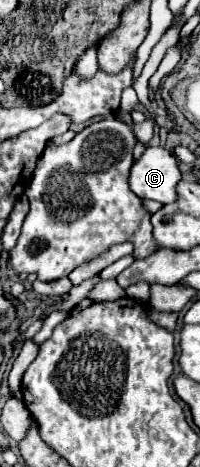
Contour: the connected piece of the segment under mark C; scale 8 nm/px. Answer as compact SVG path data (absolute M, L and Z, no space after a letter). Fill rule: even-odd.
M146 147L140 159L136 159L130 167L128 183L130 189L140 197L140 199L154 199L160 203L170 203L176 199L176 183L182 179L180 169L178 169L178 159L174 153L166 151L164 147Z

